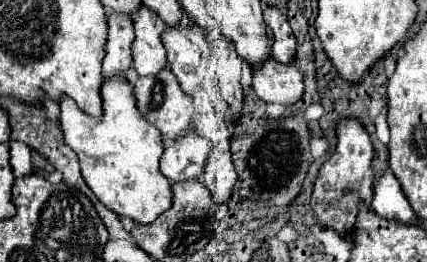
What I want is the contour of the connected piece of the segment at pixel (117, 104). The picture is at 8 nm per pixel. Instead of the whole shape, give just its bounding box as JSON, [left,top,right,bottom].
[61,79,171,225]

